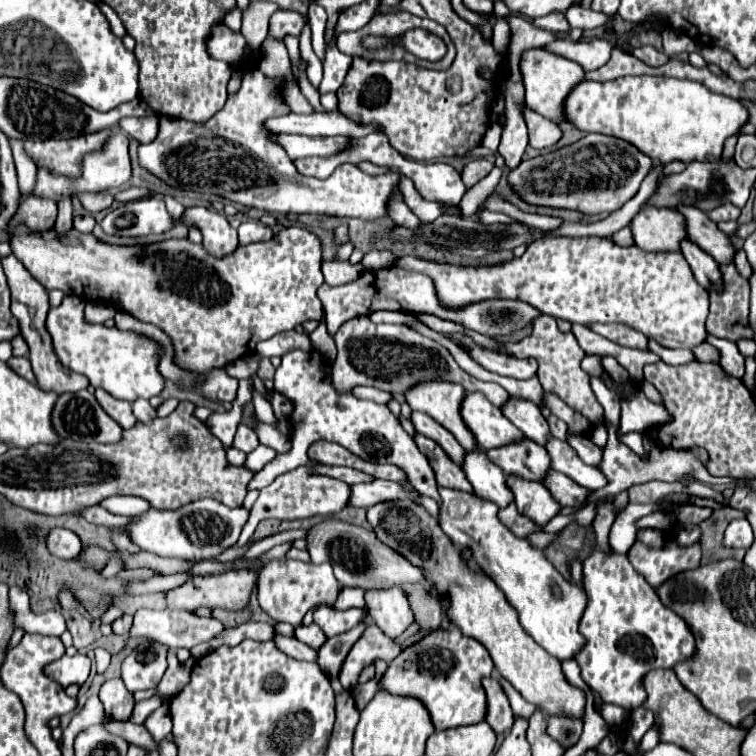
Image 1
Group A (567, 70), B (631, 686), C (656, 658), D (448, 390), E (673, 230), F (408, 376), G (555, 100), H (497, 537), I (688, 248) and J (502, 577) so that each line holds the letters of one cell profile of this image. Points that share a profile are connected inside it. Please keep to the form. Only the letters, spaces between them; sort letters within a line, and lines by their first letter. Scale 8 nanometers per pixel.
A G
B C
D
E
F
H J
I

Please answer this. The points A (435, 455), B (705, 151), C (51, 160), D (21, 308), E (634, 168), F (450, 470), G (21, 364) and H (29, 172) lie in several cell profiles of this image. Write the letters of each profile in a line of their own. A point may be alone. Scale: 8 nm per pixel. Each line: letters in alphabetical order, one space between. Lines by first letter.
A F
B
C
D
E
G
H

